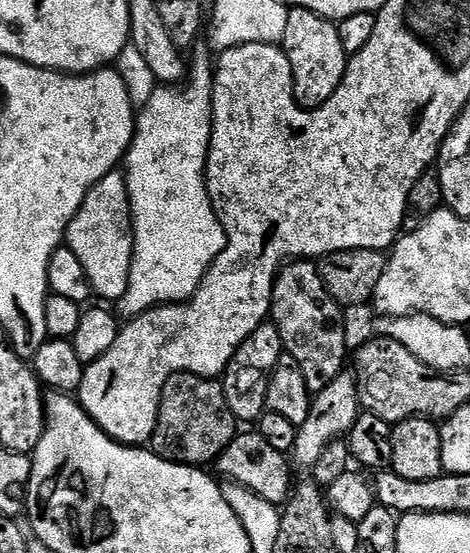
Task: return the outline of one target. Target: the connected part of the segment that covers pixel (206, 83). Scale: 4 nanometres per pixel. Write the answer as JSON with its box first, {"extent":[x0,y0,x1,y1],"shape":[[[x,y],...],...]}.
{"extent":[114,42,226,320],"shape":[[[202,42],[193,47],[192,53],[188,64],[186,83],[183,86],[159,85],[150,96],[150,100],[139,109],[135,117],[133,142],[130,143],[130,148],[124,157],[125,165],[128,166],[125,178],[129,190],[131,220],[134,221],[134,248],[132,266],[129,268],[128,287],[115,303],[114,310],[119,317],[126,320],[134,319],[142,312],[158,307],[159,304],[183,303],[189,300],[195,290],[199,288],[199,284],[212,262],[226,249],[226,231],[210,204],[210,195],[206,186],[207,154],[210,152],[211,140],[211,96],[214,93],[214,60],[212,56],[210,58],[210,54]]]}

